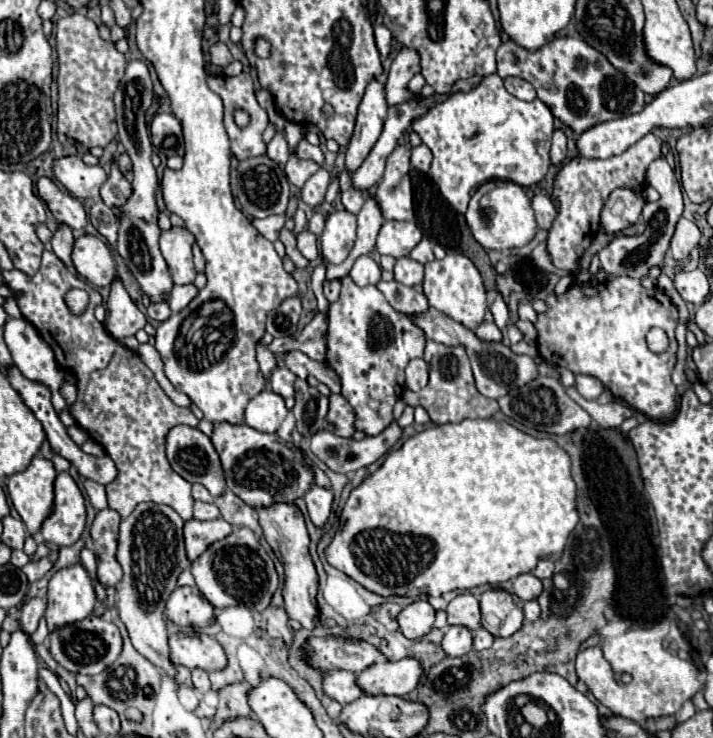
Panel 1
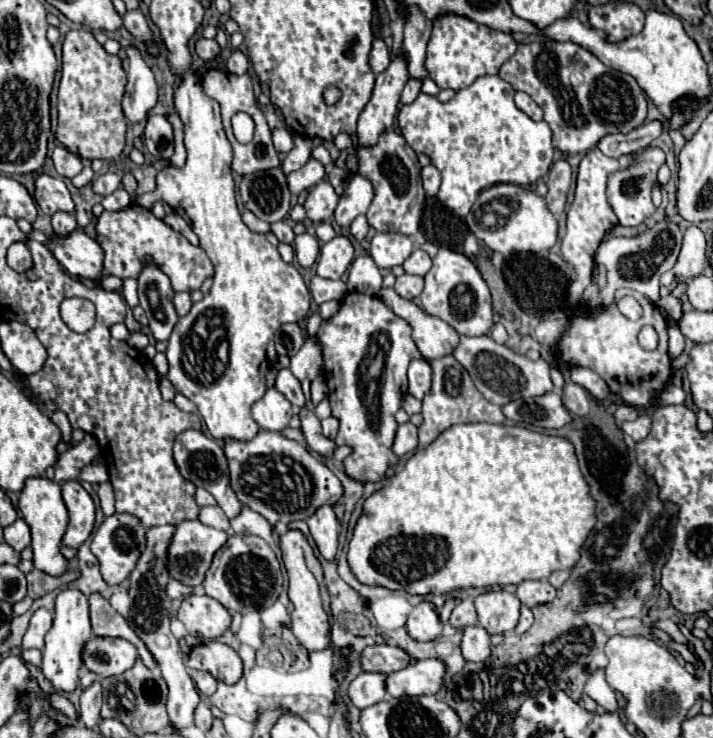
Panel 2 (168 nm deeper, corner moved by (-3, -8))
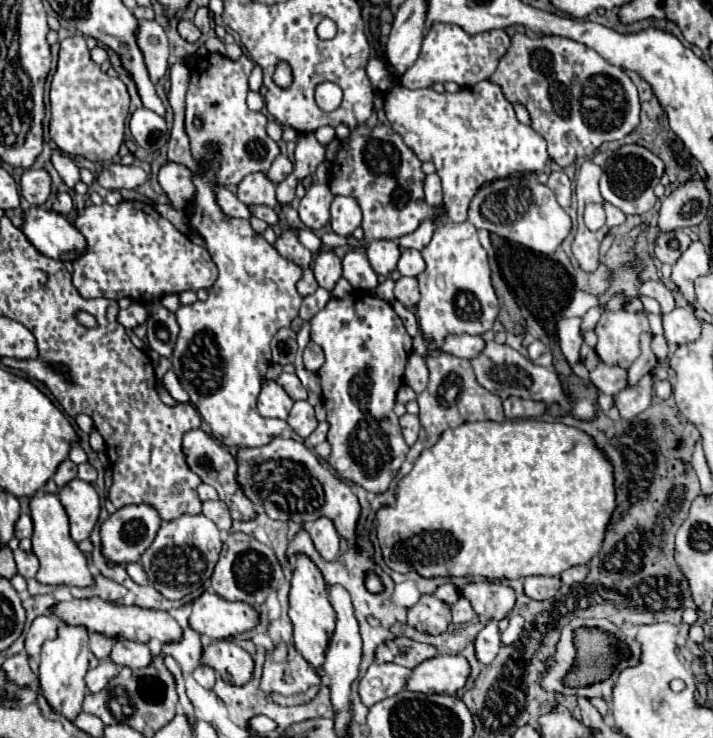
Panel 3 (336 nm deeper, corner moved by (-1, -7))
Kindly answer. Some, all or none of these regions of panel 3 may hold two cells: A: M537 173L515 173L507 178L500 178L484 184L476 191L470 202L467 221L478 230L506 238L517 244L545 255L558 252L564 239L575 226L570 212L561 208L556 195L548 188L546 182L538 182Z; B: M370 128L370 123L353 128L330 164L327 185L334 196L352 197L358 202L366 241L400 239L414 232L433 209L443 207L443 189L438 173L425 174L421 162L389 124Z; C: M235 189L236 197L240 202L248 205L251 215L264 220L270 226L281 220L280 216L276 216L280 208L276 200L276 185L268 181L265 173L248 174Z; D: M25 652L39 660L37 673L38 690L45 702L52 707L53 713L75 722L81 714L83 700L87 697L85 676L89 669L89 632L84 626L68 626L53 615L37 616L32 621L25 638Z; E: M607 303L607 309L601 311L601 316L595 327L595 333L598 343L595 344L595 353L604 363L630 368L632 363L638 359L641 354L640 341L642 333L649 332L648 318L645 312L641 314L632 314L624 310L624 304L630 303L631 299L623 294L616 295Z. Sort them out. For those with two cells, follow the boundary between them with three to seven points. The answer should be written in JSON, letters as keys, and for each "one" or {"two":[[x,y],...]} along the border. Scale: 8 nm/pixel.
{"A":"one","B":{"two":[[427,175],[423,185],[424,198],[433,208]]},"C":{"two":[[248,205],[252,203],[268,205],[277,210]]},"D":{"two":[[60,622],[56,637],[48,639],[41,646],[38,658]]},"E":"one"}

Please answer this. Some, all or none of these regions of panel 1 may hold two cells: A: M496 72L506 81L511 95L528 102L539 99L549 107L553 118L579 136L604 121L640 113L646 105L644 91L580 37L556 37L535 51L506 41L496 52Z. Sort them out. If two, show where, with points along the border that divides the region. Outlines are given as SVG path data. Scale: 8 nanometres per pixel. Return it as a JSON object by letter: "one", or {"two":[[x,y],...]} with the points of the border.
{"A":{"two":[[506,81],[510,76],[523,78],[534,88],[536,97]]}}

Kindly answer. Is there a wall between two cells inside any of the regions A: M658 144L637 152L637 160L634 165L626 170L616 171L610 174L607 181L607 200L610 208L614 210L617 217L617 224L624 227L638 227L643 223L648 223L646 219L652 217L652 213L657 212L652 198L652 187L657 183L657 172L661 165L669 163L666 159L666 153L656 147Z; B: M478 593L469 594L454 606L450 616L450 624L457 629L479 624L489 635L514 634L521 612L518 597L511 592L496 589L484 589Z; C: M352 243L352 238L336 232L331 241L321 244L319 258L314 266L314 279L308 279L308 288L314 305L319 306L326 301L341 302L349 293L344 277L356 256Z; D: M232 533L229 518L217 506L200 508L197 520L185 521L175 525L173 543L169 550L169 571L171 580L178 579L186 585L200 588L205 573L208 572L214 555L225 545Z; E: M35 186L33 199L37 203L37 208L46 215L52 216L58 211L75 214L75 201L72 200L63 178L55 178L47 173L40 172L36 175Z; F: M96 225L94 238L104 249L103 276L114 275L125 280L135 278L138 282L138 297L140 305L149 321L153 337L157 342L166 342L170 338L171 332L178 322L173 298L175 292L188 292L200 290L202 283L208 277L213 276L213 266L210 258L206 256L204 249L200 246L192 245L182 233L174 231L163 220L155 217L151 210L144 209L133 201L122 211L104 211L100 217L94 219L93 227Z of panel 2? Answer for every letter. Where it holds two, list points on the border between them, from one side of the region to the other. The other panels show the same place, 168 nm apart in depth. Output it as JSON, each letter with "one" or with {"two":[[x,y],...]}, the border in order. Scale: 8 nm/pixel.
{"A":"one","B":{"two":[[474,595],[474,607],[478,623]]},"C":{"two":[[315,273],[325,278],[343,278]]},"D":{"two":[[196,520],[224,530],[228,534]]},"E":"one","F":{"two":[[135,278],[138,272],[151,259],[169,278],[171,287],[175,291]]}}

